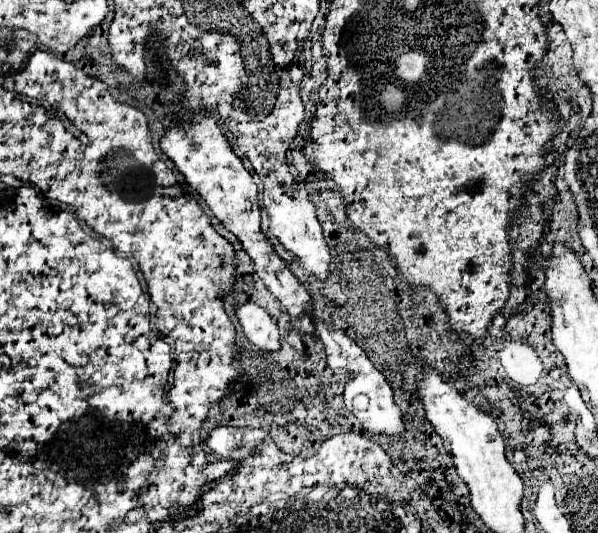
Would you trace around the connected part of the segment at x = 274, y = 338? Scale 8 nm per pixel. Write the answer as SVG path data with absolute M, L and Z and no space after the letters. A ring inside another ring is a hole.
M247 300L245 304L235 304L235 316L249 342L261 350L279 350L279 330L265 308Z

